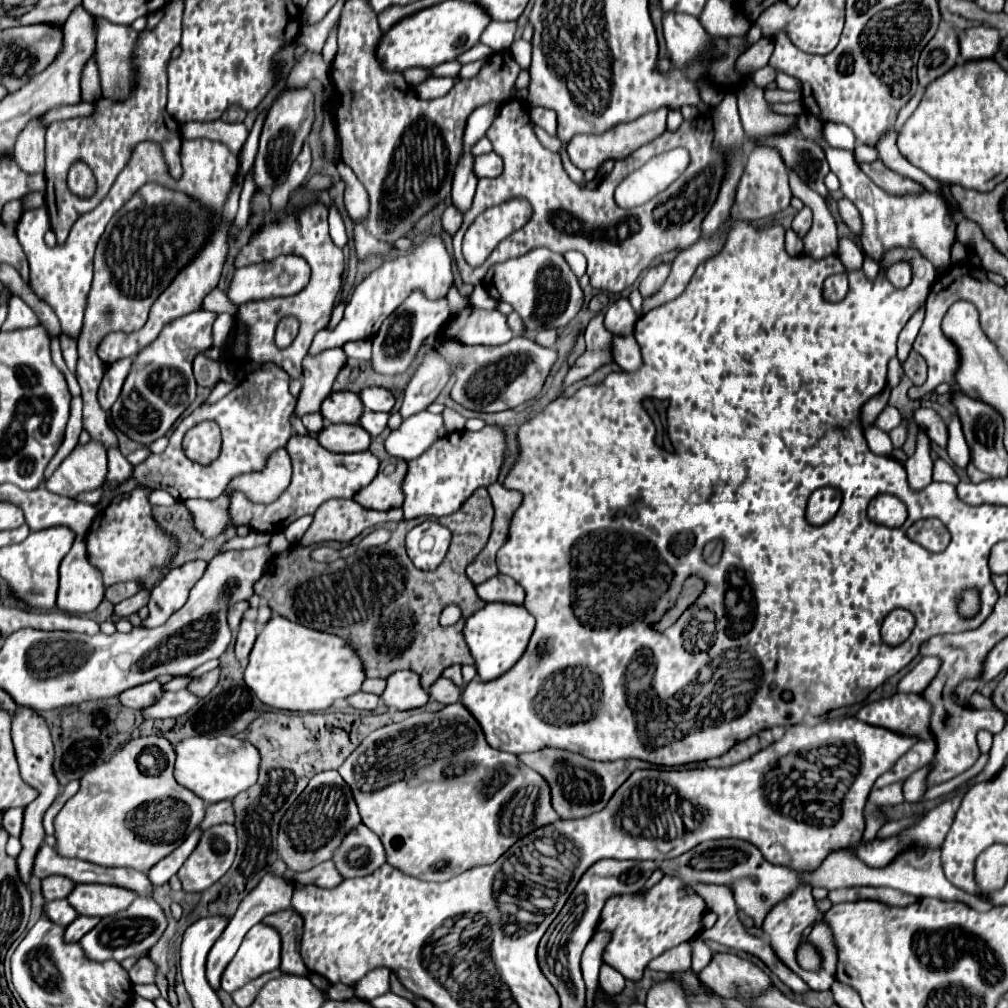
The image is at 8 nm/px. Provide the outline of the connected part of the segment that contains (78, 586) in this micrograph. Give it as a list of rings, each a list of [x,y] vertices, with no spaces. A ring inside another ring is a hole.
[[[77,535],[71,551],[61,561],[59,575],[59,609],[69,613],[89,613],[101,603],[105,585],[101,581],[101,571],[97,571],[97,567],[89,561],[85,535]]]

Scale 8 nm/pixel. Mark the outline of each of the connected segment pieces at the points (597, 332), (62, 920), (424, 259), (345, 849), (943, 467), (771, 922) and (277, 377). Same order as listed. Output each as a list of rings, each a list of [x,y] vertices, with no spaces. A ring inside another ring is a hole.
[[[603,313],[595,315],[585,329],[585,341],[587,341],[587,351],[575,361],[575,365],[569,369],[567,377],[563,379],[561,391],[559,395],[573,383],[589,377],[593,371],[597,371],[601,365],[611,363],[611,349],[609,349],[609,341],[611,341],[611,333],[605,329],[603,325]]]
[[[57,899],[57,901],[49,901],[43,905],[43,915],[49,917],[53,923],[67,927],[69,921],[73,921],[77,917],[75,909],[65,901],[65,899]]]
[[[429,235],[419,245],[415,245],[413,251],[385,261],[363,283],[359,283],[345,307],[345,315],[343,315],[341,323],[331,331],[317,333],[313,339],[313,345],[309,349],[309,355],[313,355],[313,353],[317,355],[317,351],[323,351],[327,347],[343,347],[349,341],[371,339],[377,333],[377,329],[381,327],[381,323],[407,299],[407,295],[411,291],[421,289],[427,297],[439,299],[439,297],[447,295],[451,283],[453,283],[451,255],[445,249],[445,243],[439,235]]]
[[[357,825],[337,847],[333,863],[343,877],[363,877],[385,863],[385,851],[369,827]]]
[[[937,459],[937,461],[935,461],[935,467],[933,467],[933,481],[957,485],[957,483],[959,483],[959,477],[957,477],[957,473],[953,471],[951,465],[947,465],[943,459]]]
[[[800,886],[790,896],[783,901],[779,901],[765,917],[763,921],[763,931],[767,933],[769,941],[771,941],[771,947],[775,949],[777,957],[791,969],[795,971],[813,991],[827,991],[833,981],[835,981],[835,969],[837,969],[837,949],[833,949],[833,931],[829,929],[829,925],[825,925],[825,917],[823,913],[815,907],[815,899],[812,896],[812,888],[810,886]],[[803,927],[813,927],[809,939],[821,949],[821,955],[823,955],[823,967],[819,971],[805,971],[799,967],[797,959],[795,959],[795,951],[799,947],[799,941],[801,941],[801,933],[803,933]]]
[[[265,363],[263,369],[251,373],[249,379],[245,379],[235,391],[231,391],[217,403],[203,403],[201,407],[197,407],[189,417],[185,417],[177,425],[177,429],[169,437],[167,449],[161,455],[149,455],[143,463],[133,467],[133,473],[125,483],[113,487],[113,491],[111,491],[113,499],[117,499],[125,493],[131,493],[137,487],[165,489],[177,501],[217,499],[227,489],[227,485],[233,477],[265,469],[267,457],[273,451],[281,449],[293,433],[289,415],[293,413],[297,399],[289,393],[289,381],[291,379],[283,369],[279,369],[273,363]],[[201,421],[217,421],[223,431],[221,453],[209,465],[199,465],[199,463],[191,461],[183,453],[183,447],[181,447],[185,431]]]

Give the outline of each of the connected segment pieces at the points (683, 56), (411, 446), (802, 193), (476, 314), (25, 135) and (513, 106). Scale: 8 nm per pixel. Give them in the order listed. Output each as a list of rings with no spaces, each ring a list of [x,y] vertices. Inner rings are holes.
[[[663,13],[663,35],[667,51],[677,69],[685,63],[695,61],[697,55],[709,49],[711,35],[703,29],[699,19],[687,13]]]
[[[421,411],[413,417],[403,419],[403,423],[389,433],[385,439],[385,451],[397,459],[411,461],[425,453],[441,435],[445,435],[441,415]]]
[[[789,173],[789,183],[791,191],[795,197],[799,197],[806,206],[813,212],[813,222],[809,233],[803,237],[805,243],[805,253],[809,253],[815,259],[823,259],[827,255],[835,255],[837,251],[837,227],[835,221],[829,213],[825,200],[815,191],[811,191],[799,177],[797,173]]]
[[[465,307],[445,323],[445,337],[457,339],[461,345],[501,345],[513,339],[503,313]]]
[[[37,115],[17,137],[13,155],[25,173],[41,173],[45,169],[45,131],[47,125],[43,117]]]
[[[517,99],[503,103],[491,129],[487,131],[487,139],[493,143],[493,151],[503,159],[505,169],[495,179],[479,179],[473,205],[463,215],[463,223],[453,237],[459,273],[465,283],[479,285],[491,265],[521,257],[537,247],[547,247],[561,255],[571,249],[581,251],[589,263],[587,275],[591,277],[591,285],[601,291],[621,293],[631,287],[641,271],[645,271],[659,255],[671,249],[687,249],[701,237],[701,221],[713,207],[713,201],[717,199],[721,187],[721,177],[725,177],[725,157],[721,157],[721,153],[713,149],[711,115],[701,113],[695,121],[683,121],[677,131],[665,131],[659,139],[637,149],[629,159],[617,161],[613,171],[595,189],[579,189],[577,183],[573,183],[565,173],[561,157],[539,143],[523,107],[525,105]],[[673,147],[689,149],[691,163],[687,171],[649,203],[633,209],[617,207],[613,199],[615,187],[635,169],[643,167],[649,159]],[[515,197],[529,199],[529,203],[533,205],[531,221],[523,229],[503,239],[481,267],[471,267],[461,253],[461,241],[467,227],[485,209],[501,205]]]

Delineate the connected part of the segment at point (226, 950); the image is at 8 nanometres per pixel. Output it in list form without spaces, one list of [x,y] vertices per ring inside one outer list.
[[[265,875],[263,881],[259,881],[259,885],[249,893],[249,897],[245,897],[245,901],[241,901],[241,905],[237,907],[237,913],[231,917],[227,929],[223,931],[223,937],[217,939],[217,943],[213,945],[213,949],[209,951],[209,957],[207,957],[207,981],[209,985],[217,991],[221,987],[221,975],[223,975],[223,969],[225,965],[233,959],[235,951],[239,949],[245,933],[257,925],[265,915],[271,915],[275,911],[281,911],[281,909],[289,909],[291,905],[291,895],[295,891],[295,885],[287,879],[287,877],[273,877],[273,875]]]

